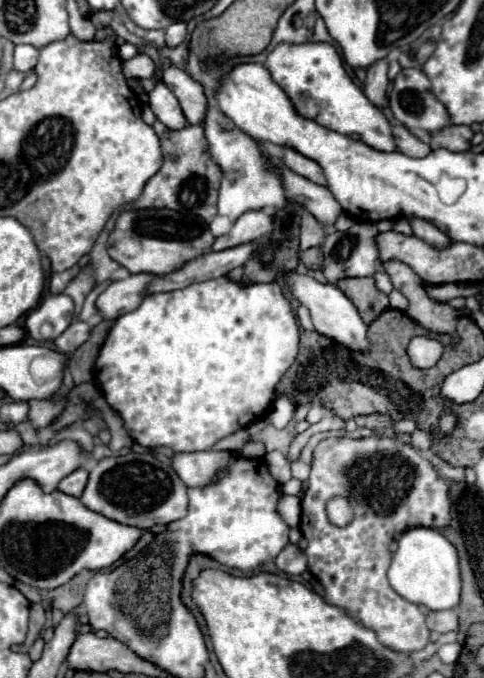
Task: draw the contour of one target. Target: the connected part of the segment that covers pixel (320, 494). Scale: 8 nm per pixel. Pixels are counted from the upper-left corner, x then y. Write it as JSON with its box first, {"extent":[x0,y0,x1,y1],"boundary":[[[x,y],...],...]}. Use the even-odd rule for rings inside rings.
{"extent":[301,434,451,654],"boundary":[[[387,434],[359,440],[321,440],[313,452],[307,490],[301,498],[301,534],[309,542],[305,550],[309,572],[321,580],[325,600],[373,630],[383,646],[405,654],[423,650],[429,642],[425,616],[417,604],[401,598],[387,580],[389,542],[415,526],[445,528],[451,522],[449,510],[447,482],[409,444],[401,444]],[[335,496],[357,504],[353,506],[353,520],[343,528],[331,524],[325,512],[327,498]]]}

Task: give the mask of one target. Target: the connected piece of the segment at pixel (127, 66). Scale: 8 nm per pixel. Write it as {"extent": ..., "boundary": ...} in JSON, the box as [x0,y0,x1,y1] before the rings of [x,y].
{"extent":[123,54,155,78],"boundary":[[[137,54],[133,60],[123,62],[123,72],[125,78],[153,78],[155,76],[155,62],[153,62],[153,72],[151,72],[151,58],[147,54]]]}

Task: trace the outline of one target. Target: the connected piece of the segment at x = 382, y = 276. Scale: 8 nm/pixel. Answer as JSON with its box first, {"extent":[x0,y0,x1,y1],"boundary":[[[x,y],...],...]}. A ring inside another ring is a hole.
{"extent":[373,270,393,294],"boundary":[[[377,270],[377,274],[373,274],[373,280],[375,280],[375,284],[377,284],[377,288],[379,288],[381,292],[389,294],[389,292],[393,290],[393,284],[391,284],[389,276],[385,274],[385,270]]]}

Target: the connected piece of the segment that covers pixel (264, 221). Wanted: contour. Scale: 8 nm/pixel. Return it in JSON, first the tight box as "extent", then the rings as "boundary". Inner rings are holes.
{"extent":[213,210,273,250],"boundary":[[[249,210],[249,212],[241,214],[241,218],[235,220],[229,234],[219,236],[215,240],[213,250],[225,250],[225,248],[233,248],[233,246],[239,246],[245,242],[265,238],[265,234],[269,234],[269,230],[273,230],[273,216],[265,214],[263,210]]]}

